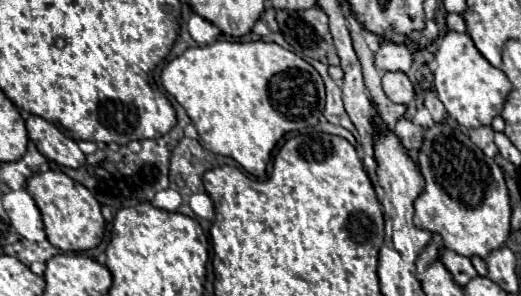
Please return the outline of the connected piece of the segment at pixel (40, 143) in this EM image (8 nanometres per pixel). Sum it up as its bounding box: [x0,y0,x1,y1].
[26,115,86,169]

